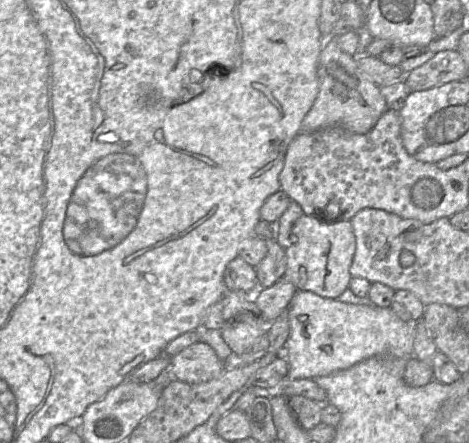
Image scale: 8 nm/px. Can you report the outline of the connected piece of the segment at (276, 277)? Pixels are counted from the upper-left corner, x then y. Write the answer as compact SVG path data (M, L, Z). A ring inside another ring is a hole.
M274 237L265 240L267 254L262 261L254 267L256 270L259 288L268 288L284 277L287 258L285 249L281 247Z

